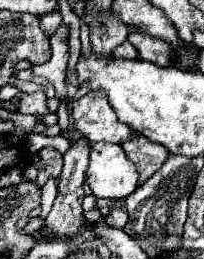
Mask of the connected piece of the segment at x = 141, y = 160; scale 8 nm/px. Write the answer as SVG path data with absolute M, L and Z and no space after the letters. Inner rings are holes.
M142 135L132 137L122 147L124 147L128 159L136 165L136 169L140 173L138 185L144 185L146 179L150 179L150 175L154 175L164 165L164 161L170 155L164 145L152 143L146 137L142 137Z

